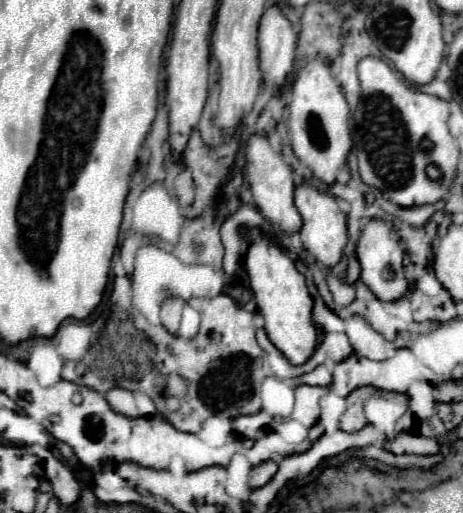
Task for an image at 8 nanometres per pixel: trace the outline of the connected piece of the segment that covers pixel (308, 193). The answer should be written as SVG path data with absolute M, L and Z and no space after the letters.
M301 184L295 190L295 206L297 206L297 210L303 218L303 226L301 226L301 232L299 232L303 246L325 268L337 266L343 258L343 248L347 244L347 216L341 212L337 200L331 198L329 194L325 194L325 192L309 186L309 184Z

